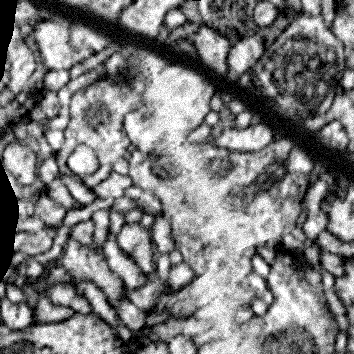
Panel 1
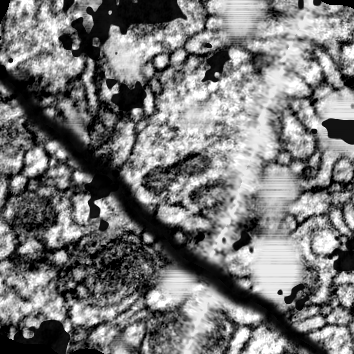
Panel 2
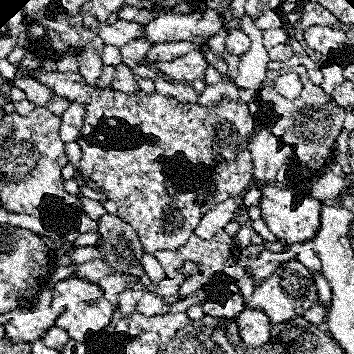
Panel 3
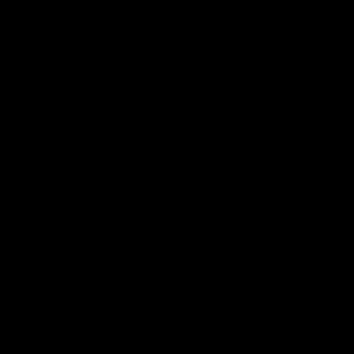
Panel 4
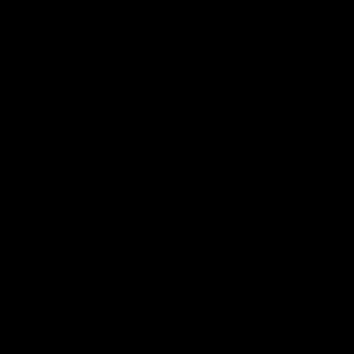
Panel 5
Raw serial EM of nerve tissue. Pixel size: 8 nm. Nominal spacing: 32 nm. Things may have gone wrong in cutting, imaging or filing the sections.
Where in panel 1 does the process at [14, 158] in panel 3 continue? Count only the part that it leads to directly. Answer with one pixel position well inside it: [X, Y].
[290, 347]

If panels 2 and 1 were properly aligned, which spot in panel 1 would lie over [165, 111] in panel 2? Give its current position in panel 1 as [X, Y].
[240, 263]

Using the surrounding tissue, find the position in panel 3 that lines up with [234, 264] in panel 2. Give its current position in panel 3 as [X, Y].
[264, 172]

